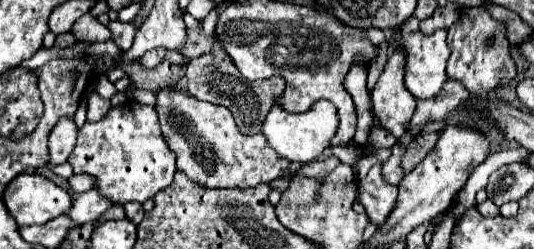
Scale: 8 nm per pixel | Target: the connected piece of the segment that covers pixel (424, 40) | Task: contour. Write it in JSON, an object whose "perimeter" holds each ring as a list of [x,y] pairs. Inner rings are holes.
{"perimeter":[[[394,29],[390,39],[396,49],[402,49],[406,53],[406,73],[404,73],[406,89],[416,99],[432,99],[446,83],[444,71],[446,71],[446,61],[450,55],[450,47],[446,43],[446,31],[440,29],[440,31],[434,31],[432,35],[424,35],[422,31],[402,33],[400,29]]]}

